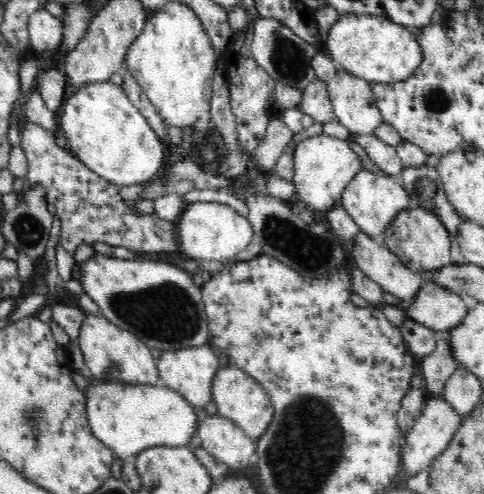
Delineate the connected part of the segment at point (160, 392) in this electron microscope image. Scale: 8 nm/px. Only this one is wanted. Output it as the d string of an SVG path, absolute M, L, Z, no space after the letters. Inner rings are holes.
M89 379L91 384L86 390L86 415L94 436L112 449L115 456L124 460L127 456L137 455L146 448L184 447L190 438L197 433L198 416L194 407L180 395L180 393L167 388L162 384L150 385L124 385L122 383L102 382Z

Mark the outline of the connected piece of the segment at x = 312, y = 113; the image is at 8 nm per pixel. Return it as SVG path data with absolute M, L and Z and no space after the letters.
M316 79L302 91L303 98L300 109L315 122L324 125L336 119L327 91L327 83Z

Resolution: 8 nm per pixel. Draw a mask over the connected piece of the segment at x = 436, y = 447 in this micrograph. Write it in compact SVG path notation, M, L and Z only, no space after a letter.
M442 396L426 397L424 408L420 412L412 430L404 434L406 438L406 446L401 447L402 468L407 476L418 474L423 470L428 469L432 460L438 458L452 442L454 434L461 425L463 417L460 416L451 406L448 401Z

